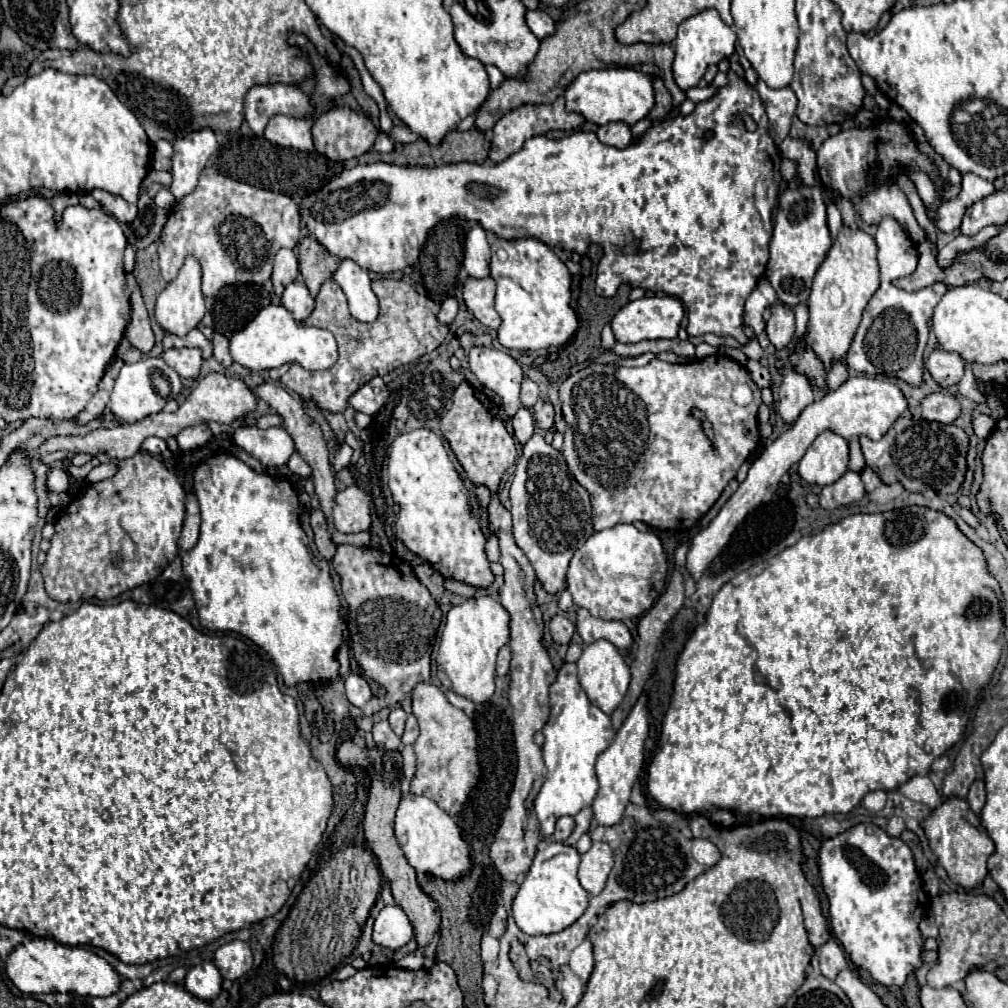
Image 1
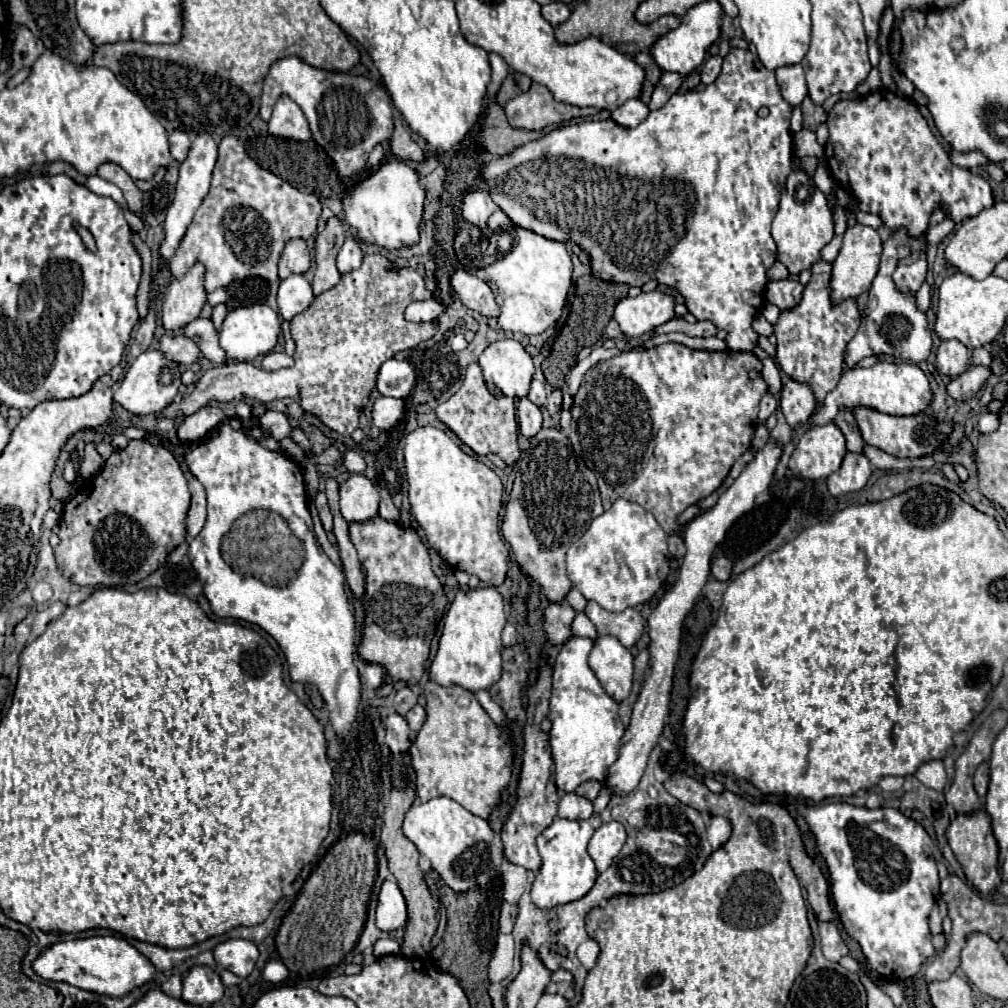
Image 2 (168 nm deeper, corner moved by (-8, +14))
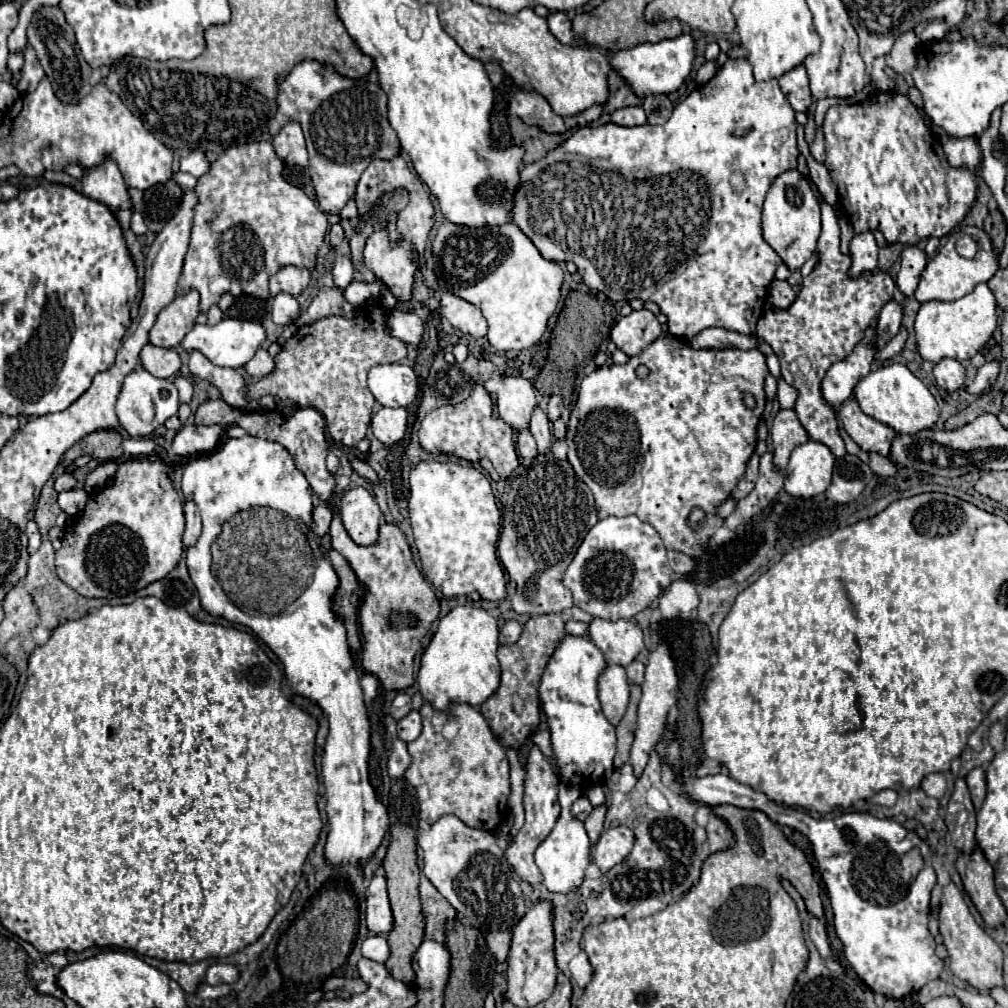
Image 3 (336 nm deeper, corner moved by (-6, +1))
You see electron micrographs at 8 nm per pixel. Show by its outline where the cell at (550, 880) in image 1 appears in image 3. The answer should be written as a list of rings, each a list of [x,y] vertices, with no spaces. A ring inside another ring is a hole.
[[[564,783],[560,785],[560,793],[558,793],[558,799],[560,799],[560,805],[562,805],[560,819],[554,825],[552,833],[538,845],[538,849],[534,853],[536,865],[544,875],[542,883],[550,893],[572,893],[572,891],[576,891],[582,885],[584,873],[590,865],[592,843],[588,839],[588,833],[586,833],[584,825],[570,815],[570,805],[580,797],[580,793],[582,791],[578,787],[570,787],[570,785],[564,785]]]

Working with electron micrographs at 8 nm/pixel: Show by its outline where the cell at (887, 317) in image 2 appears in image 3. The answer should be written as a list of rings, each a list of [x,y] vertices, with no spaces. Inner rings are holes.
[[[868,327],[856,349],[852,349],[842,361],[834,363],[822,379],[822,395],[830,405],[840,407],[852,395],[856,381],[870,373],[876,351],[876,327]]]

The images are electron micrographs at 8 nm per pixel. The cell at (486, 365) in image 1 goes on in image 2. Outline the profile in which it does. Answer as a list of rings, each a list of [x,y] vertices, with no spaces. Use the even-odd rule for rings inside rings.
[[[506,338],[490,344],[480,356],[478,364],[482,366],[486,382],[496,384],[504,396],[528,396],[534,364],[532,356],[522,348],[520,342]]]

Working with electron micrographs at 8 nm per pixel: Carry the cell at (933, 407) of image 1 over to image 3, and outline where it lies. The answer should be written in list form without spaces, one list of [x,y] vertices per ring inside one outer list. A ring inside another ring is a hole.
[[[998,361],[984,363],[984,365],[978,369],[978,373],[976,373],[974,381],[966,387],[966,391],[968,391],[968,393],[972,393],[972,395],[982,395],[984,391],[988,391],[988,389],[992,387],[992,383],[994,383],[994,381],[996,381],[996,377],[998,377],[998,371],[1000,371]]]

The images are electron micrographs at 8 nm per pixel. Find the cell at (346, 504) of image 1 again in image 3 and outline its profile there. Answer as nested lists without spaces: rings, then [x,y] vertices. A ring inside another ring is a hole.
[[[364,487],[348,489],[340,499],[342,523],[358,545],[372,545],[378,539],[378,527],[382,513],[378,503]]]

